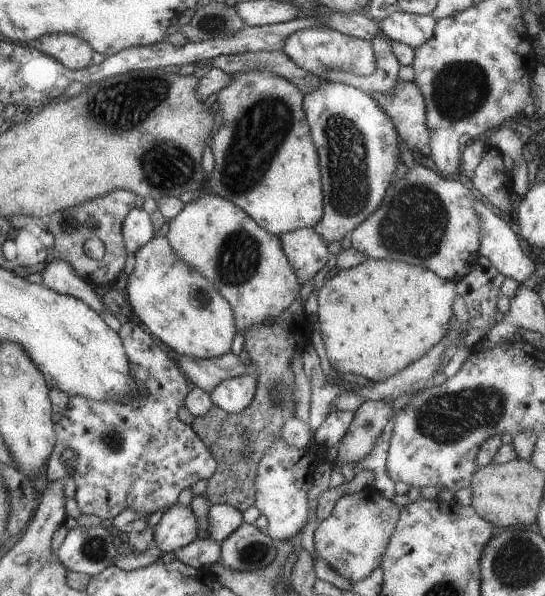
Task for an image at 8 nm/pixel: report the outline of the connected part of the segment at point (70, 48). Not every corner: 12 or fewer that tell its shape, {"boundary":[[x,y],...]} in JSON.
{"boundary":[[51,33],[27,43],[64,67],[88,67],[93,47],[77,35]]}

